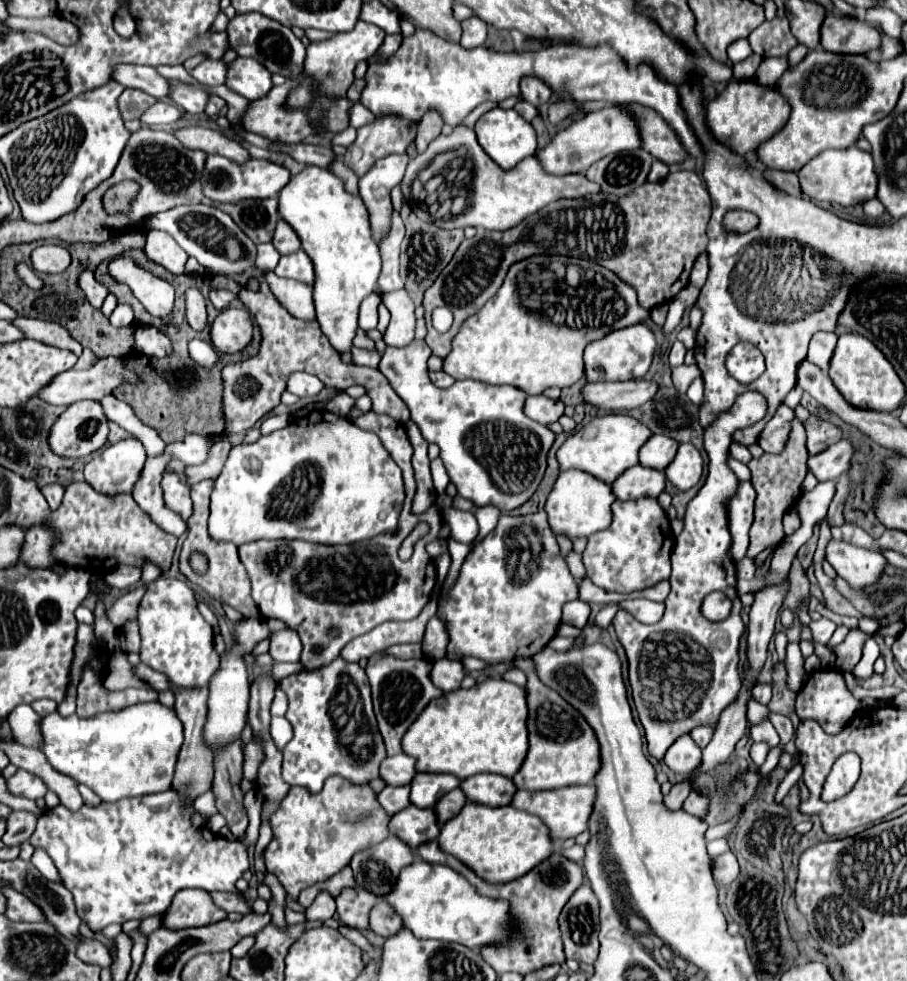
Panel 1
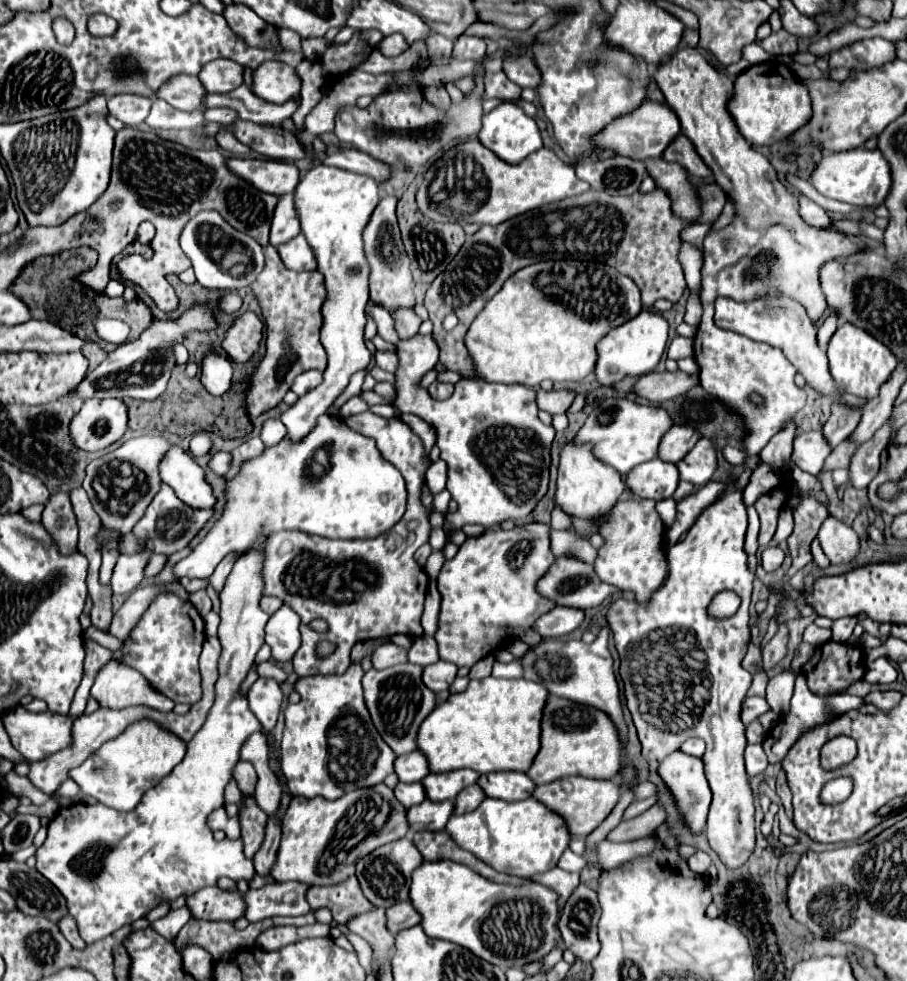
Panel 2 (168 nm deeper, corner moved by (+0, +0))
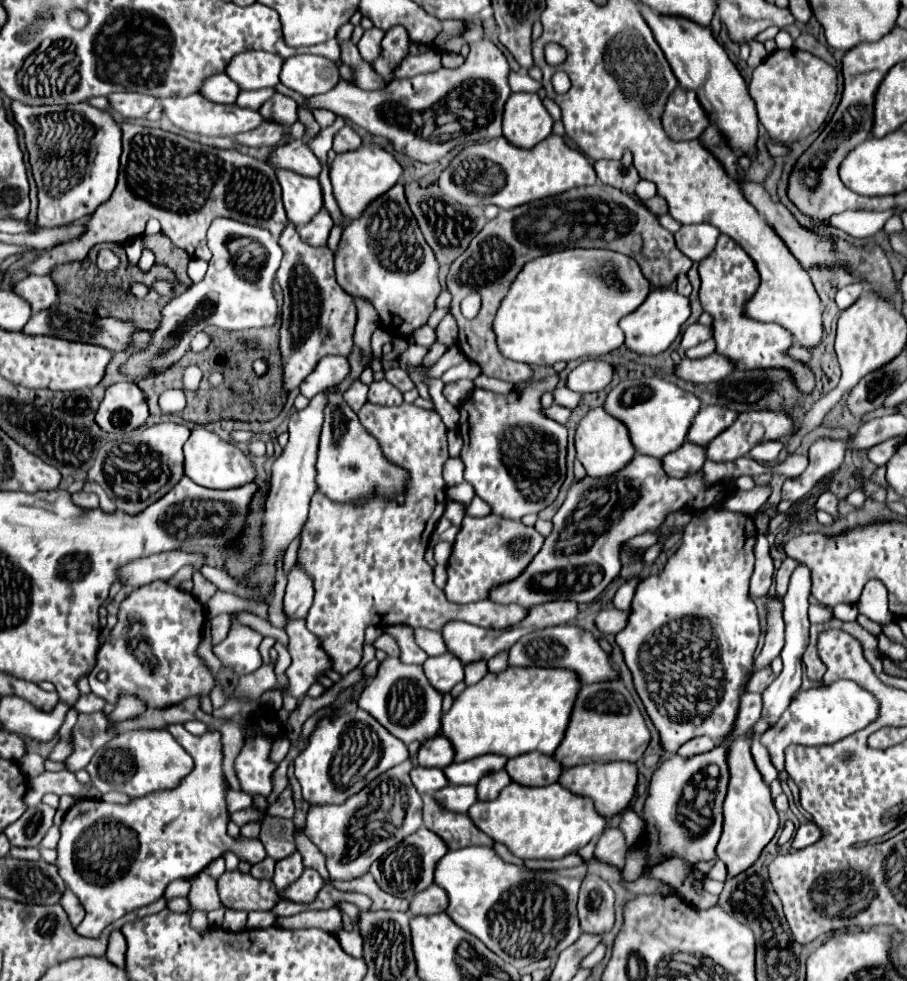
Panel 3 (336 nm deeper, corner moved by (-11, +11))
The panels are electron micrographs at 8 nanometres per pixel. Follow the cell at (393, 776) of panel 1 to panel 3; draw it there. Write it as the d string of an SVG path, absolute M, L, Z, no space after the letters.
M446 736L426 740L418 750L418 764L424 768L446 768L454 762L454 748Z

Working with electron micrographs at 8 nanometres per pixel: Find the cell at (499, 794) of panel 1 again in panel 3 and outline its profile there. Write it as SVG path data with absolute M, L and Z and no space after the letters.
M528 752L516 758L510 758L506 764L508 774L514 782L524 786L548 786L558 782L562 774L562 764L554 756L542 752Z

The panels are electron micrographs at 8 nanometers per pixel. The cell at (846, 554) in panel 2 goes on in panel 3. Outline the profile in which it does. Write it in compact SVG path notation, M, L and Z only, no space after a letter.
M822 492L822 494L818 496L818 500L816 500L816 508L818 508L818 510L824 510L824 512L830 512L832 516L838 516L838 512L836 512L836 502L838 502L838 498L836 498L832 492Z

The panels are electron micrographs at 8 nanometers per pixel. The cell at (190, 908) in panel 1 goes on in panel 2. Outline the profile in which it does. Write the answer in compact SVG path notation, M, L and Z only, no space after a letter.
M205 887L189 895L187 907L193 919L205 921L235 921L245 911L245 903L239 893L227 893L219 887Z

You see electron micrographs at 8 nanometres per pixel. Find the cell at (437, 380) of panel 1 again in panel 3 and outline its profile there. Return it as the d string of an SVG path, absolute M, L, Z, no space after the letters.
M456 382L456 384L448 384L444 388L444 396L452 406L460 406L464 400L468 400L472 390L474 390L472 382Z

